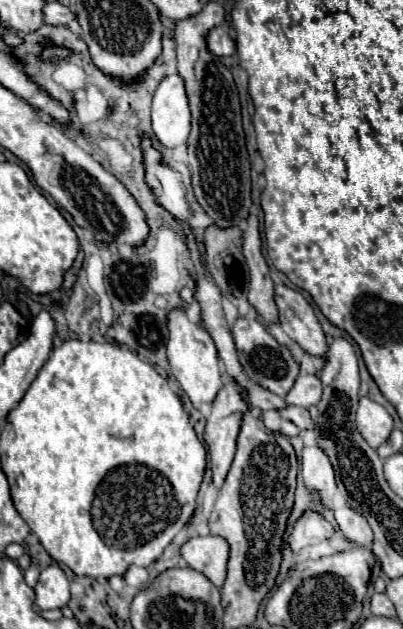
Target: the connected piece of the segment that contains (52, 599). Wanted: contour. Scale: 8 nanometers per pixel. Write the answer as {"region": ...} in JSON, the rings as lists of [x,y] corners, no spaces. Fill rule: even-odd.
{"region":[[[57,564],[43,568],[35,586],[35,604],[41,610],[63,608],[67,606],[69,596],[69,578],[65,576],[65,572]]]}

